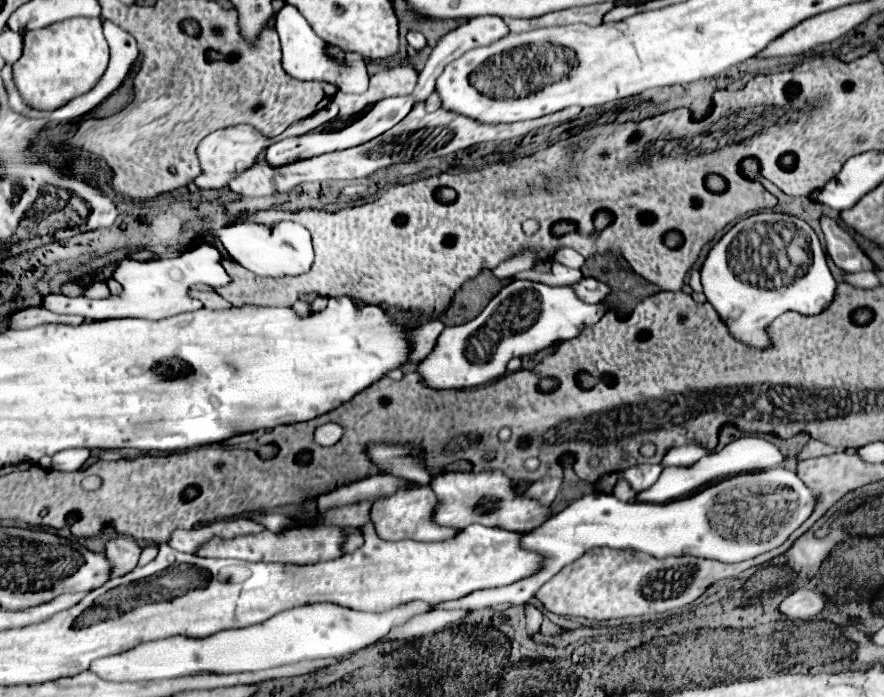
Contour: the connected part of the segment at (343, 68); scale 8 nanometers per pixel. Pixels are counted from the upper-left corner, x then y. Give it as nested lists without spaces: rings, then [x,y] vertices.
[[[286,4],[274,20],[274,30],[278,32],[280,44],[282,44],[282,68],[298,78],[298,80],[322,80],[338,86],[340,92],[346,94],[362,94],[368,88],[368,74],[366,74],[366,64],[364,60],[356,62],[336,62],[326,54],[326,42],[320,40],[314,30],[308,28],[306,18],[294,8],[292,4]]]

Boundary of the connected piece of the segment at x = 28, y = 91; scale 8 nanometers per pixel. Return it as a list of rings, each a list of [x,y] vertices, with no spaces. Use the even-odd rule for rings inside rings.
[[[70,18],[24,32],[22,56],[12,64],[18,94],[34,110],[56,110],[72,98],[92,90],[108,64],[108,44],[100,18]]]

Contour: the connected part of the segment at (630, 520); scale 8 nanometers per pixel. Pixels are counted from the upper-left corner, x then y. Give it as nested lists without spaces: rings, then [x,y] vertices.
[[[798,478],[798,506],[770,506],[770,510],[754,510],[754,512],[750,510],[744,516],[738,514],[738,532],[730,530],[730,536],[728,536],[722,530],[718,530],[718,524],[714,524],[714,516],[614,514],[614,496],[604,492],[598,492],[596,496],[592,492],[570,502],[568,508],[552,514],[550,520],[534,528],[530,536],[522,536],[522,548],[528,548],[530,552],[542,552],[542,556],[546,556],[546,568],[540,568],[542,572],[538,572],[538,576],[530,576],[530,580],[518,580],[506,588],[502,586],[502,588],[486,588],[482,592],[472,592],[472,596],[462,596],[462,600],[454,600],[454,608],[476,610],[476,608],[496,606],[502,602],[526,604],[538,592],[538,588],[544,582],[548,582],[556,572],[560,572],[566,564],[578,560],[590,548],[602,548],[602,546],[614,548],[614,550],[630,548],[658,558],[698,556],[698,558],[712,558],[720,562],[742,562],[780,546],[812,514],[812,508],[814,508],[814,494]]]

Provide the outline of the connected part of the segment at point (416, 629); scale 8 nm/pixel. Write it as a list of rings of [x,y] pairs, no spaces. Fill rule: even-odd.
[[[434,610],[422,616],[412,618],[410,622],[406,622],[404,626],[394,628],[386,638],[382,640],[396,640],[396,638],[414,638],[414,636],[426,636],[426,634],[434,634],[438,630],[444,630],[448,624],[460,620],[466,616],[466,610]]]

